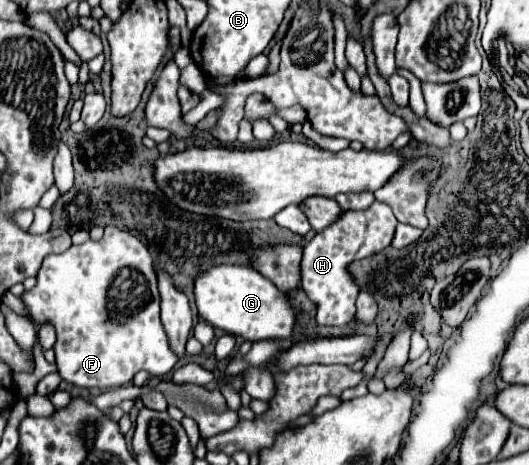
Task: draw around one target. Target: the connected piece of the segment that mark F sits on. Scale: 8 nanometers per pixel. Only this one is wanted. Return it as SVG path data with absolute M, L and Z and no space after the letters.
M116 226L104 228L104 236L98 242L96 240L86 240L80 246L70 246L68 252L46 256L44 262L42 262L42 268L38 272L38 284L32 290L22 294L22 302L24 302L32 322L36 322L38 326L42 326L42 324L52 324L54 326L54 330L56 330L54 352L58 356L58 372L60 372L62 380L66 380L66 382L72 382L72 384L82 386L82 388L102 388L104 390L104 388L118 388L118 386L128 384L138 370L146 370L152 376L162 376L162 374L168 372L168 344L166 344L166 338L156 338L156 318L160 318L160 296L158 296L158 288L156 288L156 270L154 270L152 256L148 252L148 248L144 248L144 244L136 236L124 232Z

